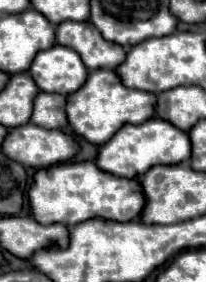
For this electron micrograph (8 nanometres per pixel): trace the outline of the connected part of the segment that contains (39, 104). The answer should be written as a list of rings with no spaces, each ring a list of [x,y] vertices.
[[[39,92],[35,98],[35,108],[31,122],[41,128],[67,128],[67,114],[65,114],[67,98],[63,94],[47,94]]]

